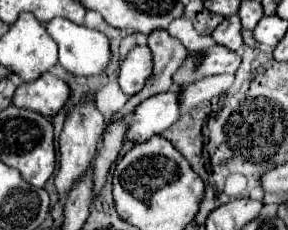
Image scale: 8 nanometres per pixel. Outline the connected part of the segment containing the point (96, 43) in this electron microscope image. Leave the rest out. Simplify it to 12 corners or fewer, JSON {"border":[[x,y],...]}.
{"border":[[54,18],[46,30],[64,70],[104,72],[110,46],[102,32]]}

